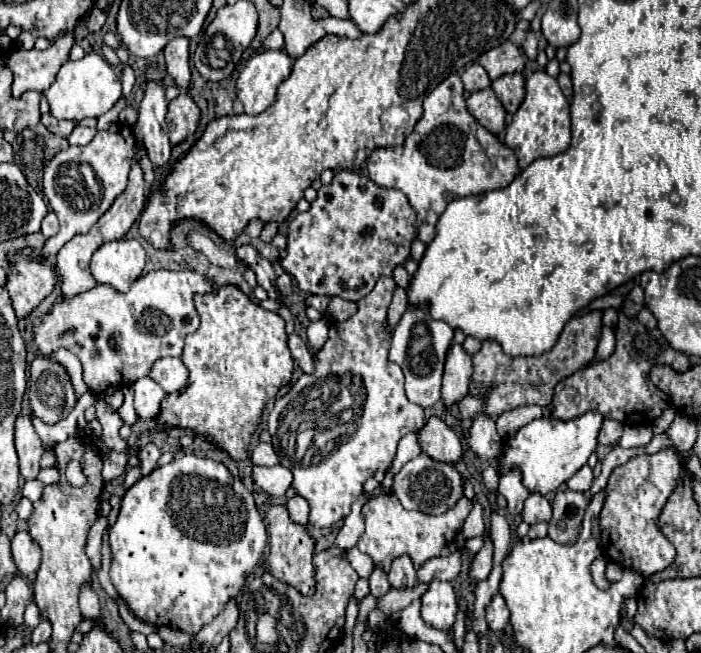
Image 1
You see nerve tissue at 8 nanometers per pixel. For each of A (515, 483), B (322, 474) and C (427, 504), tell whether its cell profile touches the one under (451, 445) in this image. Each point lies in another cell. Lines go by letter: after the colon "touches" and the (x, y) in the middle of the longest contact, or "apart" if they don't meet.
A: apart
B: touches (422, 426)
C: touches (436, 459)

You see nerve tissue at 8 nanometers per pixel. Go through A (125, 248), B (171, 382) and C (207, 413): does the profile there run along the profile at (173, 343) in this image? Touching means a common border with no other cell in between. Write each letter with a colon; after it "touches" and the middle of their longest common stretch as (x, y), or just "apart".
A: touches (116, 289)
B: touches (161, 357)
C: touches (197, 316)

